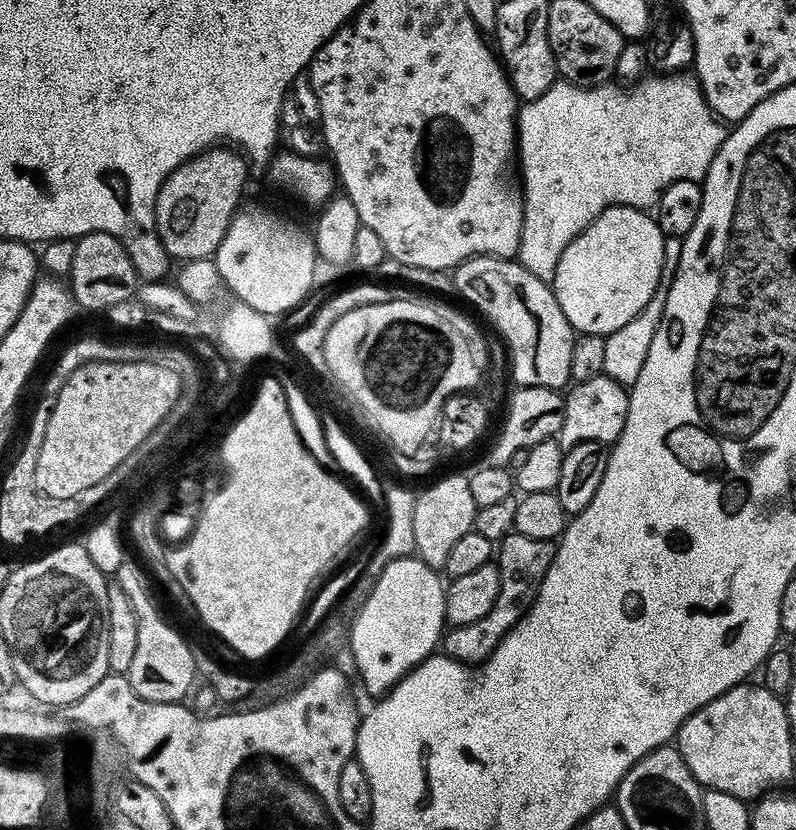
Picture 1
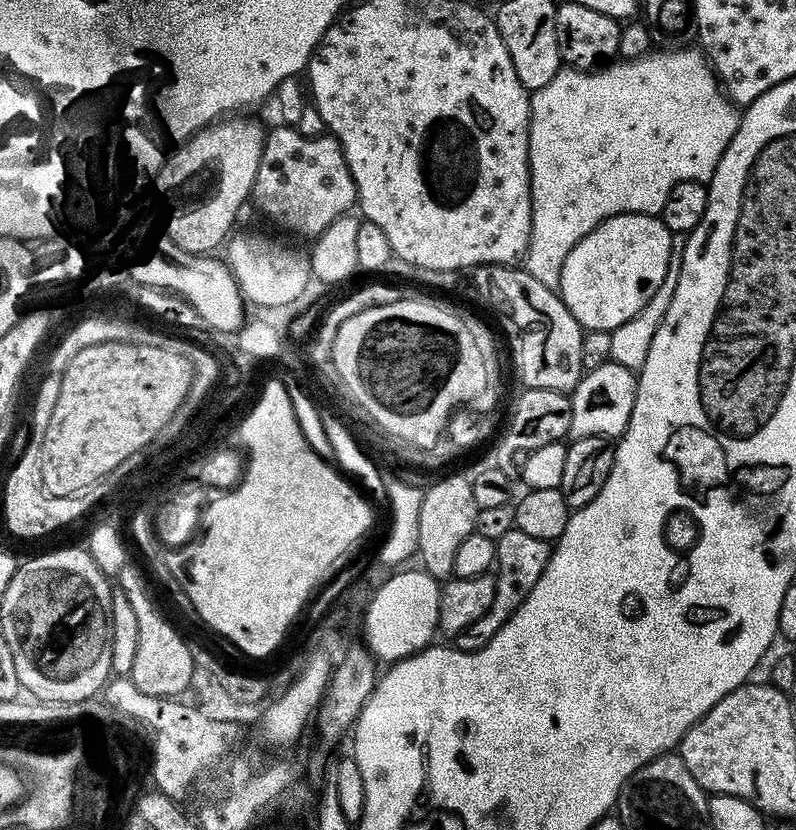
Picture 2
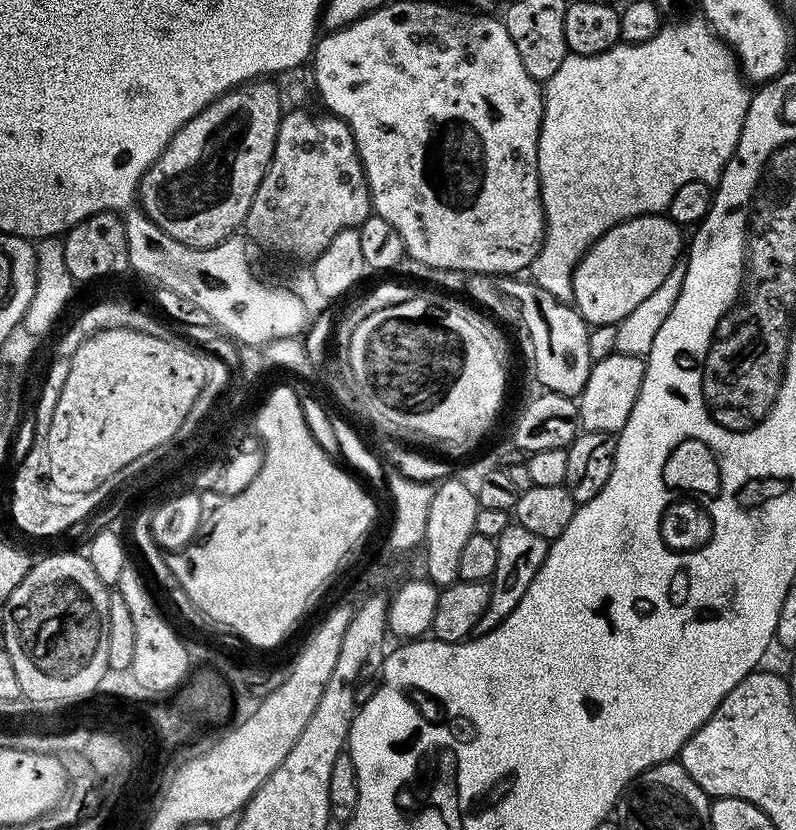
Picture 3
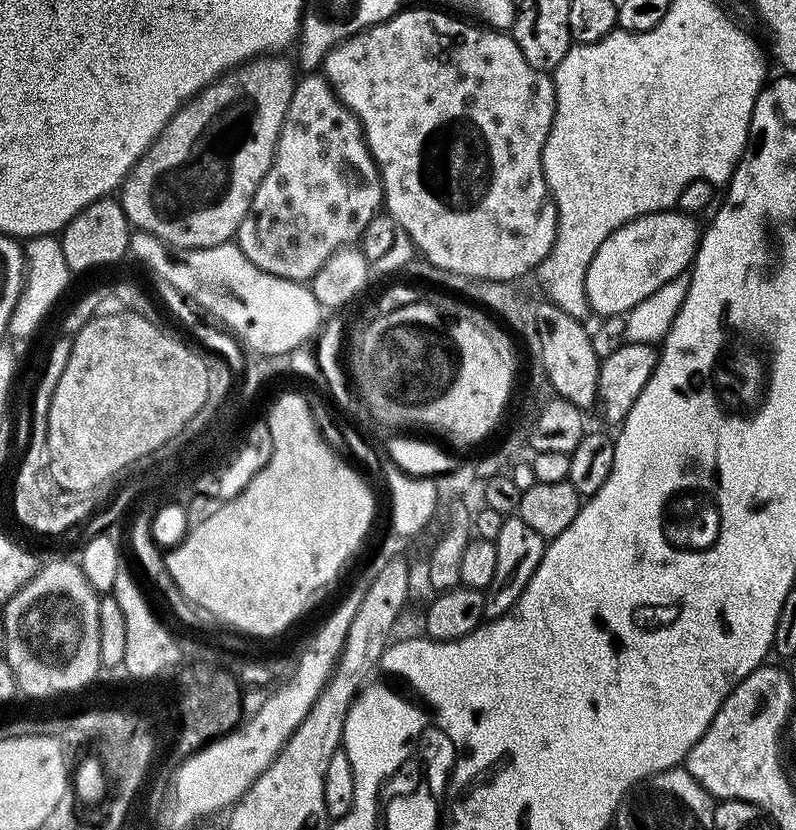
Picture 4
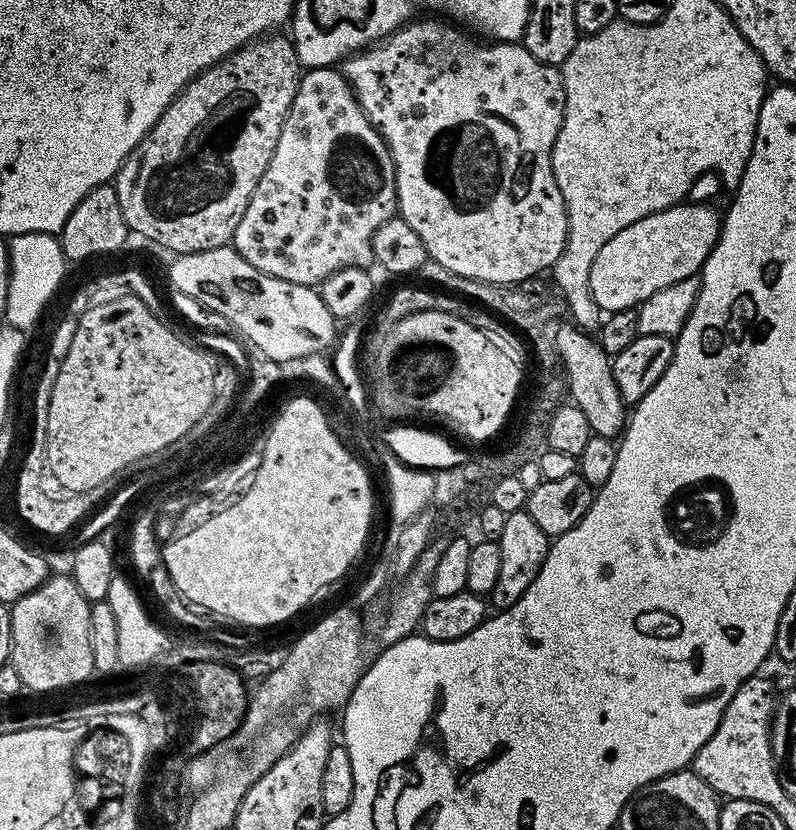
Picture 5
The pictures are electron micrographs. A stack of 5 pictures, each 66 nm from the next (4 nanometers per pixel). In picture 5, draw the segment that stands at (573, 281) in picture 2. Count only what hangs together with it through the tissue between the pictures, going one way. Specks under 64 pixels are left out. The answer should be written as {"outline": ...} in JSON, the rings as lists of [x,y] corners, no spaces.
{"outline":[[[681,202],[634,222],[634,226],[626,226],[626,230],[618,230],[598,250],[598,258],[590,266],[594,302],[605,313],[636,308],[643,300],[651,301],[658,290],[693,279],[720,237],[722,216],[714,209],[712,204]]]}

